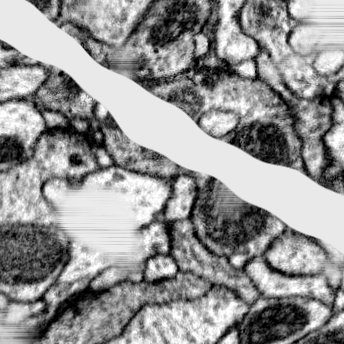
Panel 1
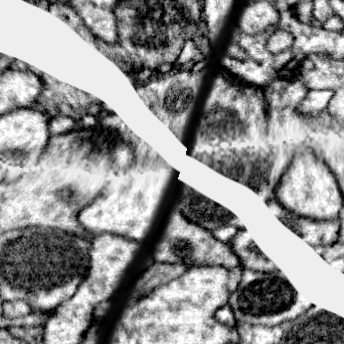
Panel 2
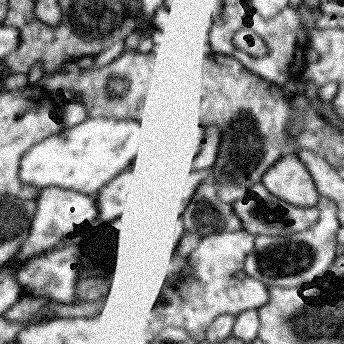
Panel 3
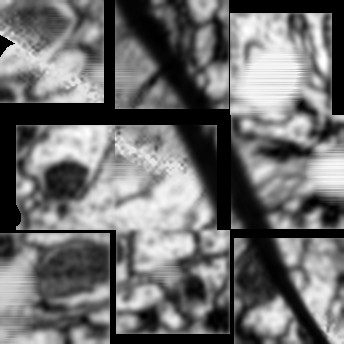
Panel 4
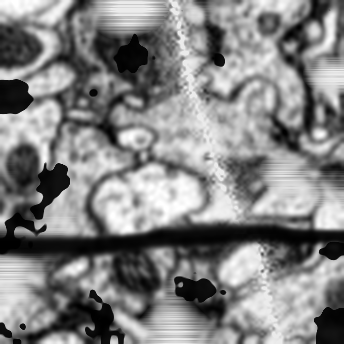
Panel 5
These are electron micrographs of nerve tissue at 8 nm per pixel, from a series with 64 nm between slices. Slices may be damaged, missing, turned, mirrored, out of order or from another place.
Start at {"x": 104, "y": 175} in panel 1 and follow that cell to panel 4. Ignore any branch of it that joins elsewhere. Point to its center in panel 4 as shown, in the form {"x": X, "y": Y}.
{"x": 170, "y": 214}

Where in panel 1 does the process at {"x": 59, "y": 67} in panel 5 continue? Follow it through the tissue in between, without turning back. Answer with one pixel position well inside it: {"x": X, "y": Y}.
{"x": 8, "y": 85}

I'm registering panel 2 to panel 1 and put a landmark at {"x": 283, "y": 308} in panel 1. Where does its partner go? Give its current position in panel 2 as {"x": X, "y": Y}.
{"x": 272, "y": 284}

